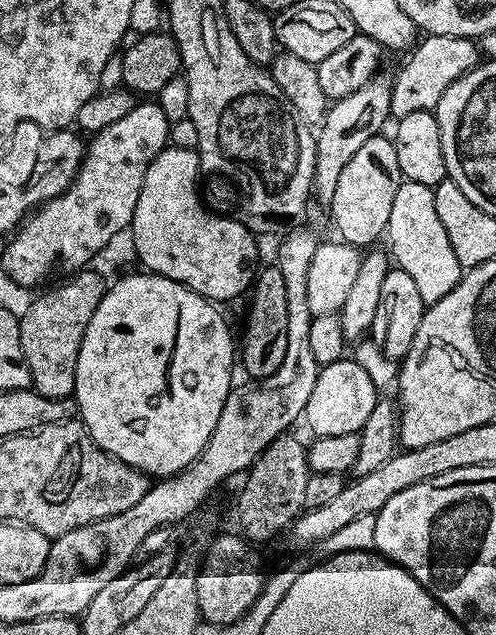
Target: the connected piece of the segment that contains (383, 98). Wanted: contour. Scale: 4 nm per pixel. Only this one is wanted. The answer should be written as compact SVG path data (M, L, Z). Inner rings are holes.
M378 73L365 86L330 104L327 114L320 124L315 143L312 192L317 203L318 201L323 205L331 203L342 168L349 163L354 152L365 143L366 139L376 137L382 132L381 127L390 118L393 81L392 74Z

